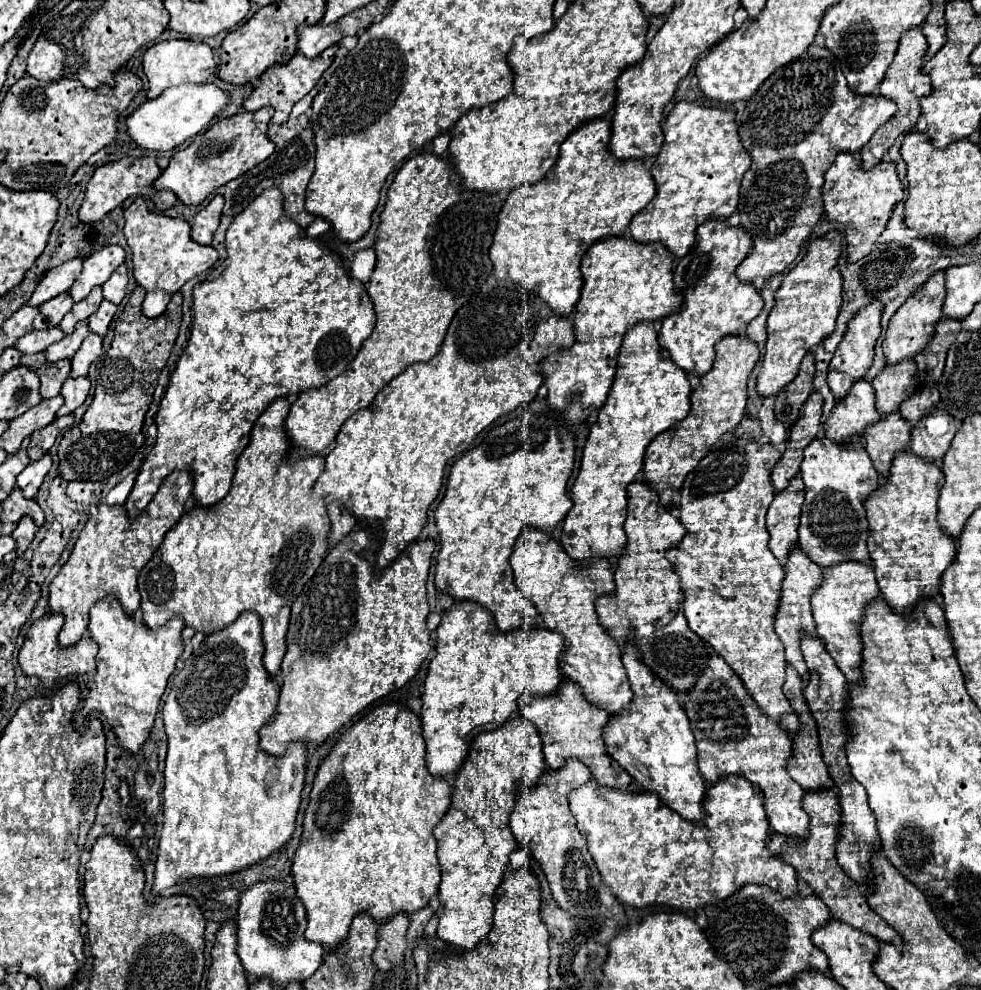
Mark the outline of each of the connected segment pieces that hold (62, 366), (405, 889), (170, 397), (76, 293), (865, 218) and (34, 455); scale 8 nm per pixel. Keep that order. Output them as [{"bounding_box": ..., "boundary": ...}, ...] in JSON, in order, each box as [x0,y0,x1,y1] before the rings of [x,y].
[{"bounding_box":[38,359,70,399],"boundary":[[[70,359],[48,363],[46,367],[38,369],[38,377],[40,377],[40,395],[46,399],[56,397],[64,381],[70,377]]]},{"bounding_box":[292,703,452,949],"boundary":[[[388,703],[388,705],[374,707],[368,715],[364,715],[350,729],[346,729],[344,735],[334,745],[334,749],[330,751],[330,755],[322,761],[322,765],[316,773],[316,779],[314,779],[314,787],[310,791],[310,803],[308,803],[308,809],[304,815],[304,833],[302,833],[300,845],[298,845],[296,855],[294,855],[294,865],[292,865],[292,879],[294,879],[296,895],[298,895],[298,899],[302,899],[302,905],[306,909],[308,927],[306,927],[304,937],[308,941],[326,945],[328,949],[338,949],[338,945],[346,941],[346,935],[350,931],[354,915],[368,913],[376,923],[386,923],[388,919],[392,919],[398,913],[408,915],[408,913],[416,913],[418,909],[424,909],[428,905],[428,901],[438,893],[440,867],[438,867],[438,859],[436,859],[436,839],[434,839],[432,831],[438,825],[438,821],[442,821],[442,817],[446,815],[446,811],[450,807],[452,787],[444,779],[436,779],[428,773],[424,753],[426,753],[426,747],[424,747],[422,727],[420,727],[418,715],[414,715],[404,705]]]},{"bounding_box":[124,189,376,519],"boundary":[[[278,189],[264,191],[262,197],[254,199],[254,203],[250,203],[250,207],[246,207],[240,215],[234,217],[232,225],[226,231],[226,253],[228,253],[226,261],[222,261],[220,267],[214,267],[210,271],[210,275],[206,277],[206,281],[202,281],[200,285],[194,287],[194,305],[192,305],[194,319],[192,319],[190,339],[188,339],[188,345],[186,345],[184,353],[182,353],[182,357],[176,363],[176,371],[170,377],[168,389],[166,389],[166,393],[162,397],[162,403],[160,403],[160,409],[158,409],[158,417],[156,417],[158,437],[156,437],[156,443],[154,443],[154,449],[146,457],[146,461],[142,463],[140,473],[138,473],[138,477],[134,481],[134,487],[132,487],[132,491],[130,491],[130,495],[128,495],[126,503],[124,503],[124,509],[126,509],[128,517],[136,519],[146,509],[146,505],[152,501],[152,497],[156,495],[160,483],[172,471],[176,471],[176,469],[190,471],[192,483],[194,483],[192,497],[194,497],[194,501],[196,501],[198,507],[212,507],[212,505],[216,505],[228,493],[232,475],[236,471],[236,459],[240,457],[240,451],[244,451],[244,447],[248,445],[252,425],[264,413],[264,409],[274,399],[278,399],[278,397],[298,395],[298,393],[308,391],[308,389],[320,389],[330,379],[334,379],[336,375],[340,375],[348,367],[348,363],[356,357],[360,345],[368,339],[368,335],[372,333],[372,329],[376,325],[374,307],[372,307],[372,301],[370,301],[370,297],[366,293],[366,287],[362,283],[358,283],[358,281],[352,281],[348,277],[348,271],[342,267],[342,261],[334,253],[330,253],[318,239],[306,237],[306,231],[284,215],[282,195],[280,195]]]},{"bounding_box":[70,245,126,301],"boundary":[[[106,245],[100,251],[92,253],[84,259],[84,269],[80,277],[70,287],[70,295],[74,301],[82,301],[88,297],[90,289],[96,285],[104,285],[110,275],[120,267],[126,259],[126,253],[120,245]]]},{"bounding_box":[822,153,904,263],"boundary":[[[840,153],[832,167],[826,171],[826,183],[822,187],[824,215],[828,221],[836,221],[844,227],[844,237],[848,245],[848,263],[864,259],[874,249],[878,235],[884,231],[894,207],[904,197],[904,187],[898,179],[896,165],[892,161],[882,161],[870,171],[862,171],[860,163],[850,153]]]},{"bounding_box":[28,425,60,461],"boundary":[[[48,425],[48,427],[42,427],[42,429],[34,431],[32,437],[30,437],[30,445],[28,445],[28,455],[30,455],[30,459],[36,461],[36,459],[40,459],[44,453],[48,453],[58,435],[60,435],[60,429],[56,429],[54,425]]]}]

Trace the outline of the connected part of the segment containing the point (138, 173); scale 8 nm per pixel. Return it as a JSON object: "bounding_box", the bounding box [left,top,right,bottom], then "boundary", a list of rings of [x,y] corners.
{"bounding_box":[78,157,178,223],"boundary":[[[124,157],[120,161],[112,161],[112,163],[106,163],[106,165],[98,167],[94,171],[88,187],[86,187],[86,197],[84,197],[84,203],[82,203],[80,211],[78,211],[80,221],[82,223],[96,223],[106,213],[116,209],[122,201],[126,201],[132,195],[146,195],[146,197],[150,197],[160,211],[170,209],[178,201],[178,197],[172,191],[164,191],[164,189],[158,191],[158,189],[154,189],[152,183],[160,177],[160,173],[162,173],[162,167],[158,167],[156,157]]]}

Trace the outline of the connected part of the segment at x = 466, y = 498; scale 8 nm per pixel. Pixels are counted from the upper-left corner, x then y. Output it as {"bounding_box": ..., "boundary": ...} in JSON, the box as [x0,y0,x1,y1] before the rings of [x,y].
{"bounding_box":[434,387,574,633],"boundary":[[[540,387],[538,395],[514,409],[514,413],[500,417],[492,423],[482,443],[464,453],[450,471],[442,501],[434,511],[440,551],[436,557],[434,587],[458,601],[476,601],[494,615],[496,627],[502,633],[538,627],[538,613],[530,599],[514,583],[510,555],[514,543],[526,525],[552,533],[572,507],[566,495],[566,481],[574,467],[574,437],[550,413],[546,405],[546,389]]]}

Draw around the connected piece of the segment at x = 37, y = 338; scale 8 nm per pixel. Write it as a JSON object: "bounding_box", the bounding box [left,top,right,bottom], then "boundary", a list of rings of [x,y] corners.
{"bounding_box":[14,327,64,353],"boundary":[[[50,327],[50,329],[42,329],[42,331],[30,331],[30,335],[22,335],[22,339],[18,339],[18,343],[14,343],[16,349],[20,349],[22,353],[40,353],[46,351],[48,345],[60,341],[64,337],[60,327]]]}

